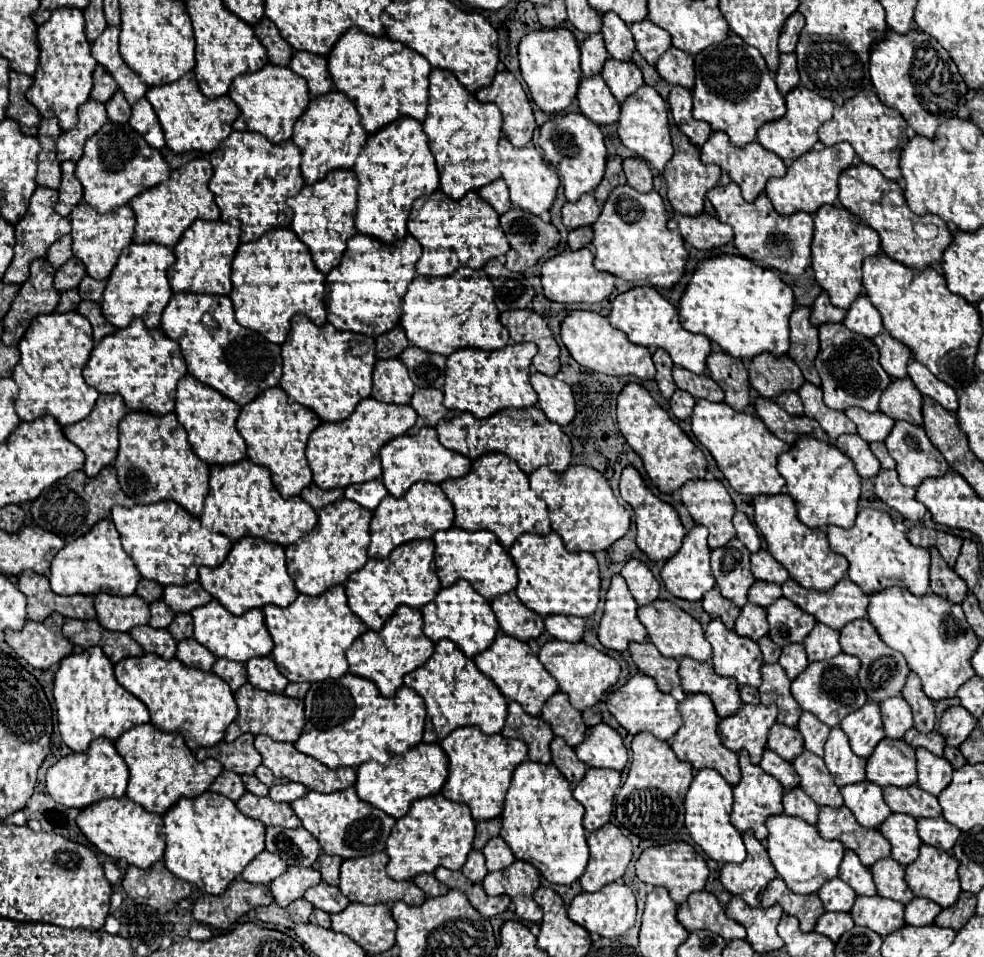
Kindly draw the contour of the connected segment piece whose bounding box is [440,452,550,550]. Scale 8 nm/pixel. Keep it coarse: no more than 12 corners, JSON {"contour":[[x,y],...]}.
{"contour":[[502,452],[440,488],[454,526],[490,530],[506,550],[550,532],[546,504]]}

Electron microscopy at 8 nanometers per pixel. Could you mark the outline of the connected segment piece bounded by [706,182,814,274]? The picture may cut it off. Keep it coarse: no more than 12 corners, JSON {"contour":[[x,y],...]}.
{"contour":[[736,182],[708,194],[734,230],[738,252],[802,274],[814,216],[782,216],[762,192],[746,202]]}

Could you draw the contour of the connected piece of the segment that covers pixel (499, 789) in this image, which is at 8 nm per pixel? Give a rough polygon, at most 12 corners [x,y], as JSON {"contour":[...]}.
{"contour":[[476,726],[440,746],[442,794],[476,822],[500,816],[526,744]]}

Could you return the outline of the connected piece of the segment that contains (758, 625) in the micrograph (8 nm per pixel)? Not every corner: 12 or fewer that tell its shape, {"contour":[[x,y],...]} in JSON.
{"contour":[[746,602],[736,632],[752,640],[768,634],[766,610]]}

